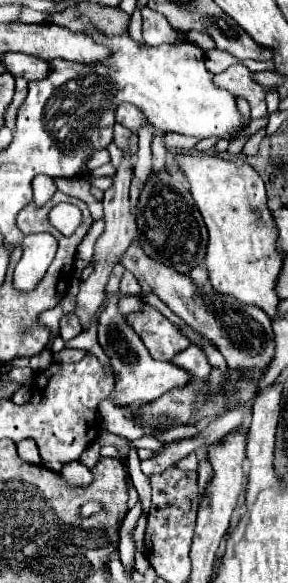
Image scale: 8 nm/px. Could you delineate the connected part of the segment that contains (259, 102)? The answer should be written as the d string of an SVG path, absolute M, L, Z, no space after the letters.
M235 64L235 66L227 68L225 72L217 74L213 80L219 88L225 88L225 90L233 92L235 96L247 98L247 102L251 106L251 118L261 118L267 114L265 88L251 80L251 72L245 66Z

